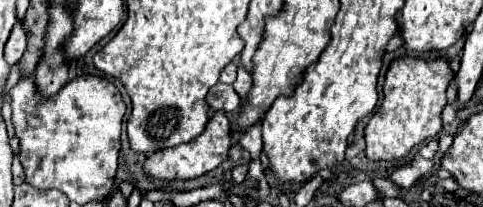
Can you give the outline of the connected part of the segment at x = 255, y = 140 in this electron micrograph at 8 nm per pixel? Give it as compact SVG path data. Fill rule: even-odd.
M255 123L245 133L239 133L239 143L251 153L251 159L259 159L261 153L261 125Z

